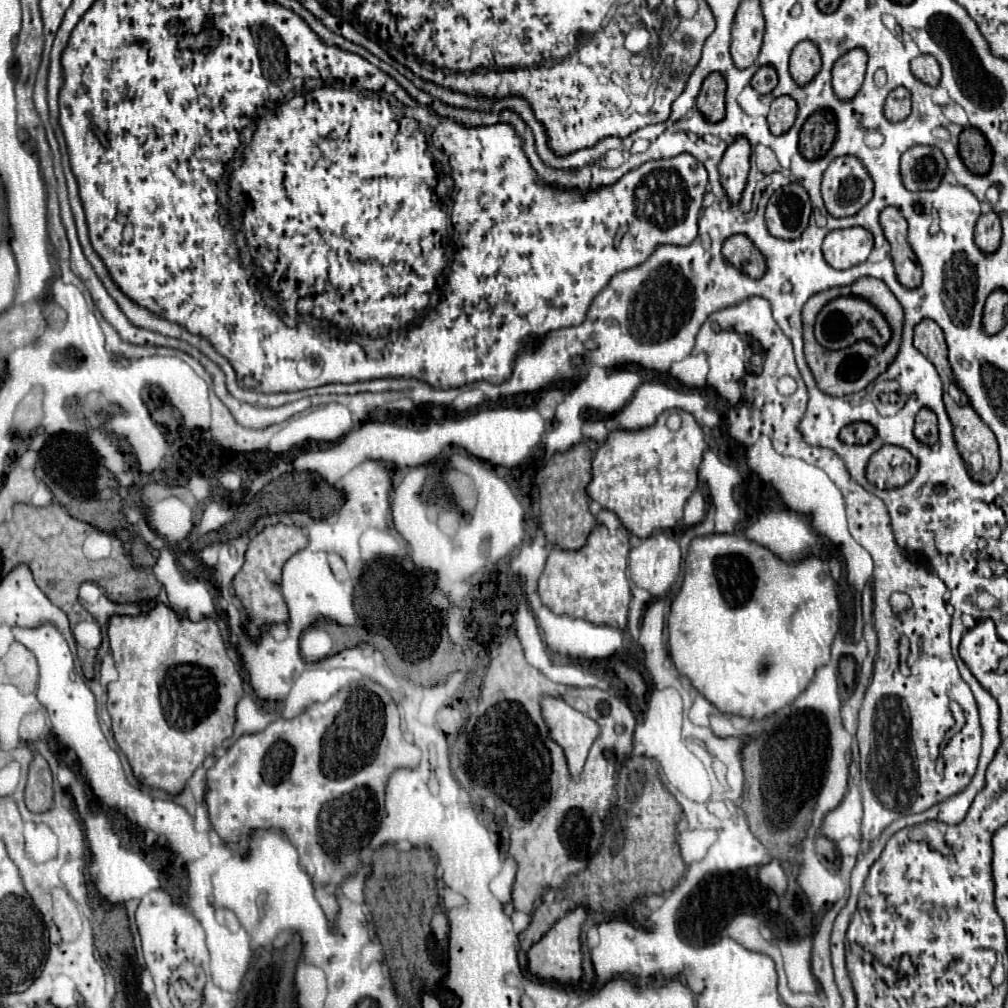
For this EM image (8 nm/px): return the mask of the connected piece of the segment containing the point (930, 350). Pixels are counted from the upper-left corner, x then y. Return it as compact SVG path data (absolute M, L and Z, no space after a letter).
M925 319L915 327L915 339L913 345L931 361L931 363L949 363L947 359L947 341L945 335L941 331L941 327L931 321Z

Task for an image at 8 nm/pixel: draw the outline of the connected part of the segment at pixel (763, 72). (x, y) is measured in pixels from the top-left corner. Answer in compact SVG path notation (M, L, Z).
M763 65L751 79L751 87L755 91L759 91L761 95L771 93L775 89L775 85L777 85L777 71L769 65Z

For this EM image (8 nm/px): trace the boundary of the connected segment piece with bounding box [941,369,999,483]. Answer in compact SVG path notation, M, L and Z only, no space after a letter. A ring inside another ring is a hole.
M943 369L941 375L945 379L943 401L945 401L945 407L947 407L949 419L953 423L957 449L963 455L965 461L967 461L967 457L973 451L979 451L983 455L985 463L983 463L983 469L975 475L975 479L981 481L981 483L989 483L997 475L997 471L999 471L999 445L997 445L997 437L981 421L981 417L977 415L977 411L973 409L973 405L965 397L965 393L961 395L961 405L951 399L951 395L947 393L949 383L951 383L951 379L947 379L947 377L951 377L951 369Z

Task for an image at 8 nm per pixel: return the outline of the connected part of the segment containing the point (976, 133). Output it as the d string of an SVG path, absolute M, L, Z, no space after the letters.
M963 129L959 137L959 155L971 173L985 175L991 169L993 151L979 129Z

